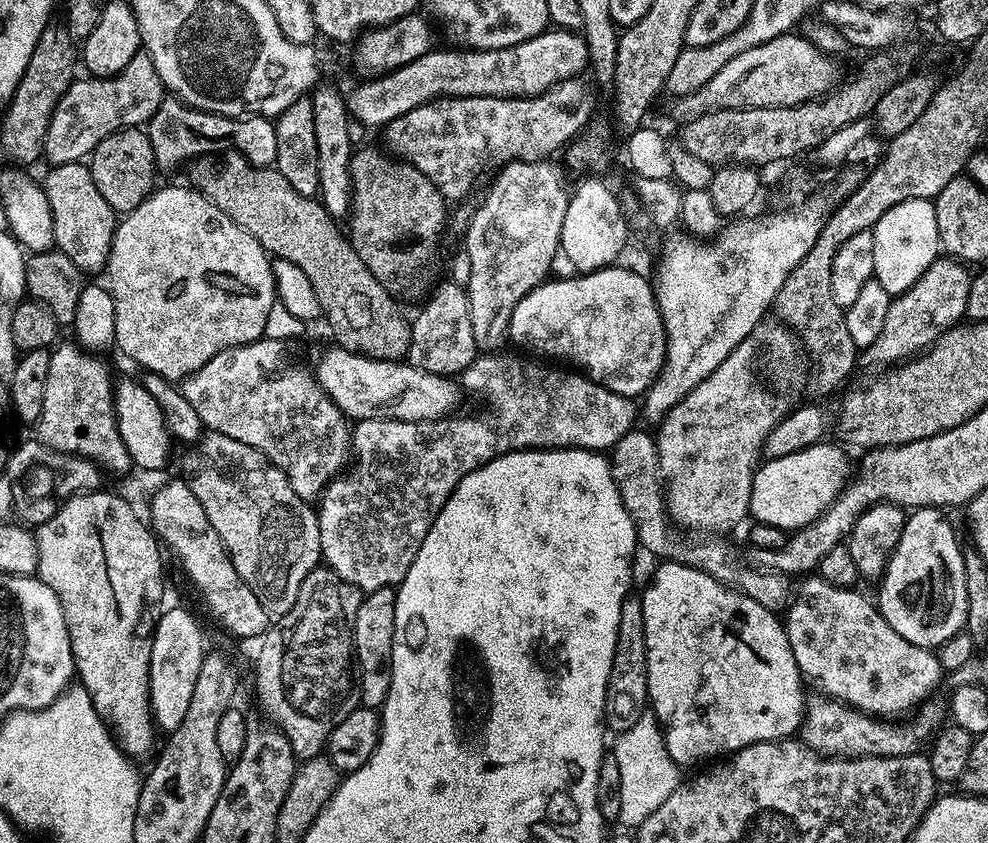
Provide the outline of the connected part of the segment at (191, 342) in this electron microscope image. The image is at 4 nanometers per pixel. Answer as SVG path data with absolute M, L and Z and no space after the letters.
M191 186L184 188L160 188L157 187L143 200L134 211L127 213L117 223L114 242L110 250L108 267L106 269L107 287L110 289L114 302L114 330L116 331L115 347L120 347L136 364L141 364L145 373L160 375L171 382L182 382L190 374L194 374L214 354L218 354L227 348L237 348L243 344L249 344L264 336L266 318L270 310L277 303L275 276L272 273L272 263L267 252L264 251L256 239L238 222L234 222L218 206L214 206L200 192Z

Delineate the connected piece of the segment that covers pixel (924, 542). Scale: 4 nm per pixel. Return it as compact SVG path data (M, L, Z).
M917 508L905 519L902 538L892 551L888 565L884 567L880 584L878 607L882 618L890 622L906 642L929 650L939 648L946 638L964 628L966 622L966 574L962 566L962 544L956 541L956 532L947 520L945 513L938 508Z

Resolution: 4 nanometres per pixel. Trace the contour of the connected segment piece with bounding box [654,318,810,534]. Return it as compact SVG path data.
M765 318L750 330L746 338L742 338L742 342L738 342L726 362L722 362L710 378L694 386L694 390L674 406L674 410L665 414L658 425L660 433L655 433L654 439L668 514L677 525L685 524L688 530L700 534L728 534L724 532L738 527L744 516L746 520L752 476L756 473L767 436L805 399L808 366L810 370L810 356L801 337L779 319Z

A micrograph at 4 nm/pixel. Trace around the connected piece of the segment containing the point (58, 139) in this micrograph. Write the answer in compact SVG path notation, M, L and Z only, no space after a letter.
M141 50L126 62L126 66L115 76L103 78L87 78L88 80L73 79L72 85L66 90L66 94L58 102L54 110L54 118L50 118L50 130L46 130L46 142L44 143L45 161L49 165L75 164L91 157L92 151L110 134L121 132L123 128L139 128L147 125L152 115L158 110L158 106L166 98L164 83L158 78L158 70L154 70L154 62L148 57L147 52Z

